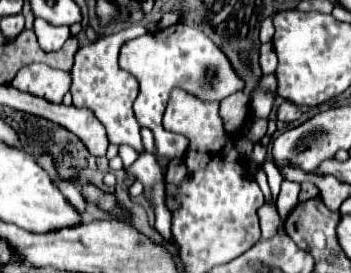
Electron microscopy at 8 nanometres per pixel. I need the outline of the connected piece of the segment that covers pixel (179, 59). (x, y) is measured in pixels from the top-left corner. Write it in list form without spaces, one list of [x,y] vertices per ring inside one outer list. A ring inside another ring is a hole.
[[[179,22],[165,30],[147,32],[139,38],[129,40],[121,48],[119,64],[139,80],[141,90],[135,100],[137,120],[155,132],[157,150],[161,156],[167,158],[181,158],[187,150],[187,136],[167,132],[161,124],[169,94],[173,90],[171,84],[175,84],[175,88],[181,88],[199,100],[217,100],[217,102],[245,88],[245,82],[237,76],[229,58],[201,32],[201,28],[195,28],[187,22],[184,24]]]

